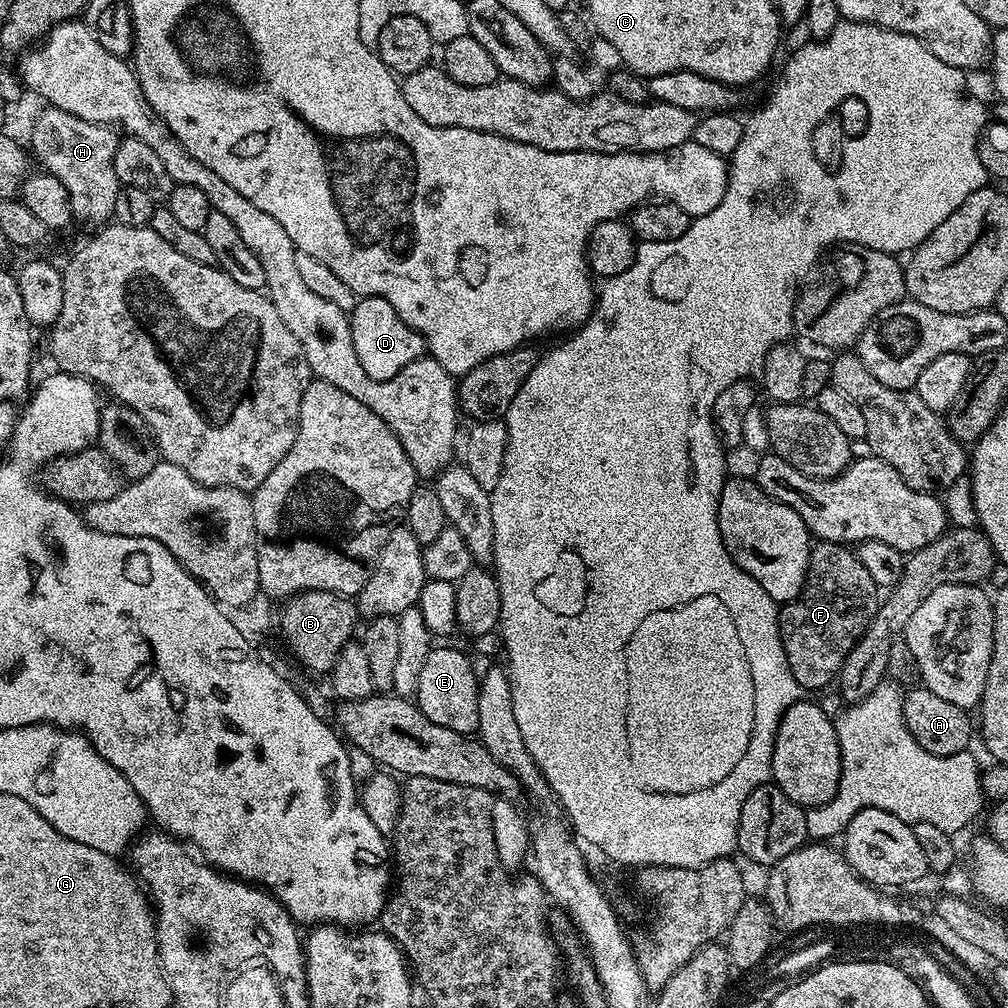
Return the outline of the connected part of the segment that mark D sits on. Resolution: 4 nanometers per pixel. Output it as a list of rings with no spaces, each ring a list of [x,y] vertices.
[[[365,296],[357,299],[350,313],[352,337],[354,338],[354,354],[358,354],[358,362],[362,362],[362,370],[375,380],[389,380],[402,370],[402,366],[410,366],[418,357],[425,355],[424,339],[415,332],[386,302],[386,298]]]

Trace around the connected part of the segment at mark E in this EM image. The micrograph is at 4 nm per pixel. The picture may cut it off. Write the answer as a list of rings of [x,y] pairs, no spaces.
[[[433,647],[428,655],[419,661],[422,674],[418,674],[418,686],[414,693],[417,708],[430,718],[430,722],[438,722],[446,730],[454,730],[465,734],[476,732],[478,726],[478,675],[472,668],[472,660],[464,657],[456,648]]]

